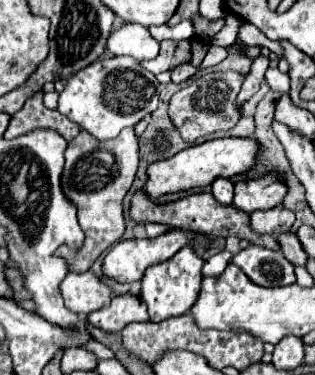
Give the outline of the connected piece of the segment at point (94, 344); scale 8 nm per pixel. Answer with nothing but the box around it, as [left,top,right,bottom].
[84,341,114,359]

